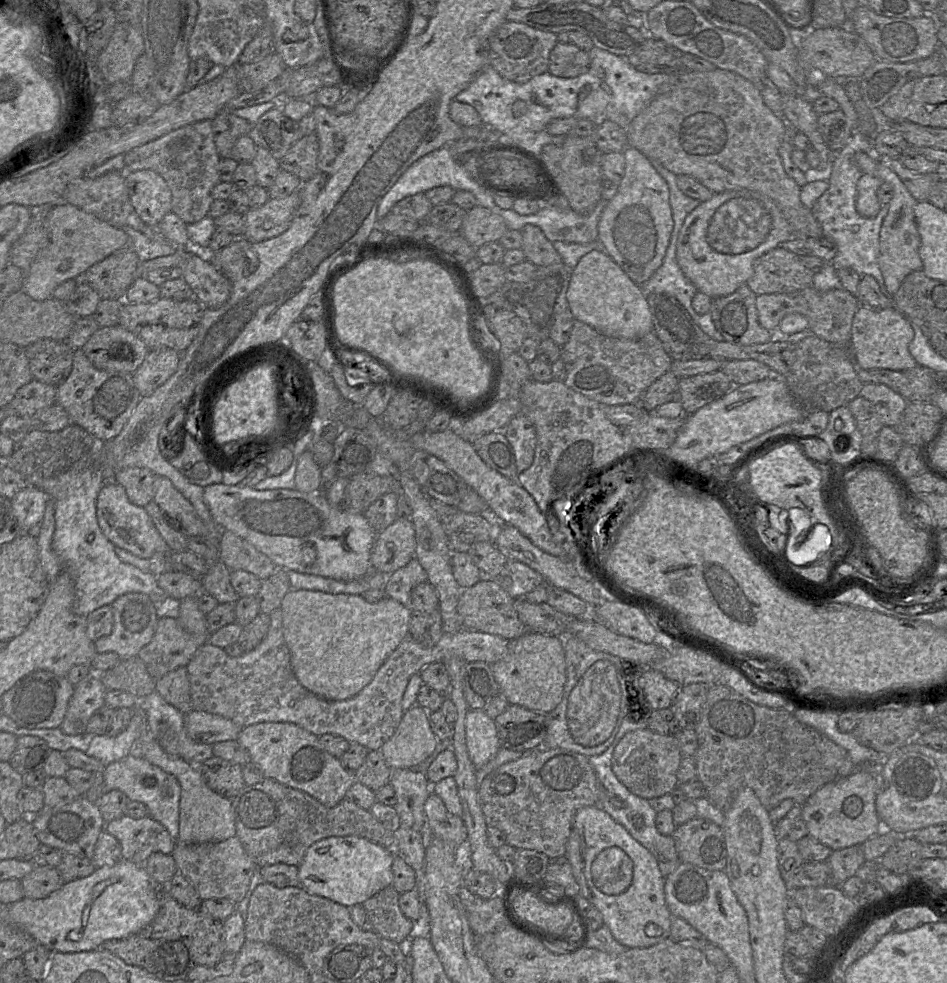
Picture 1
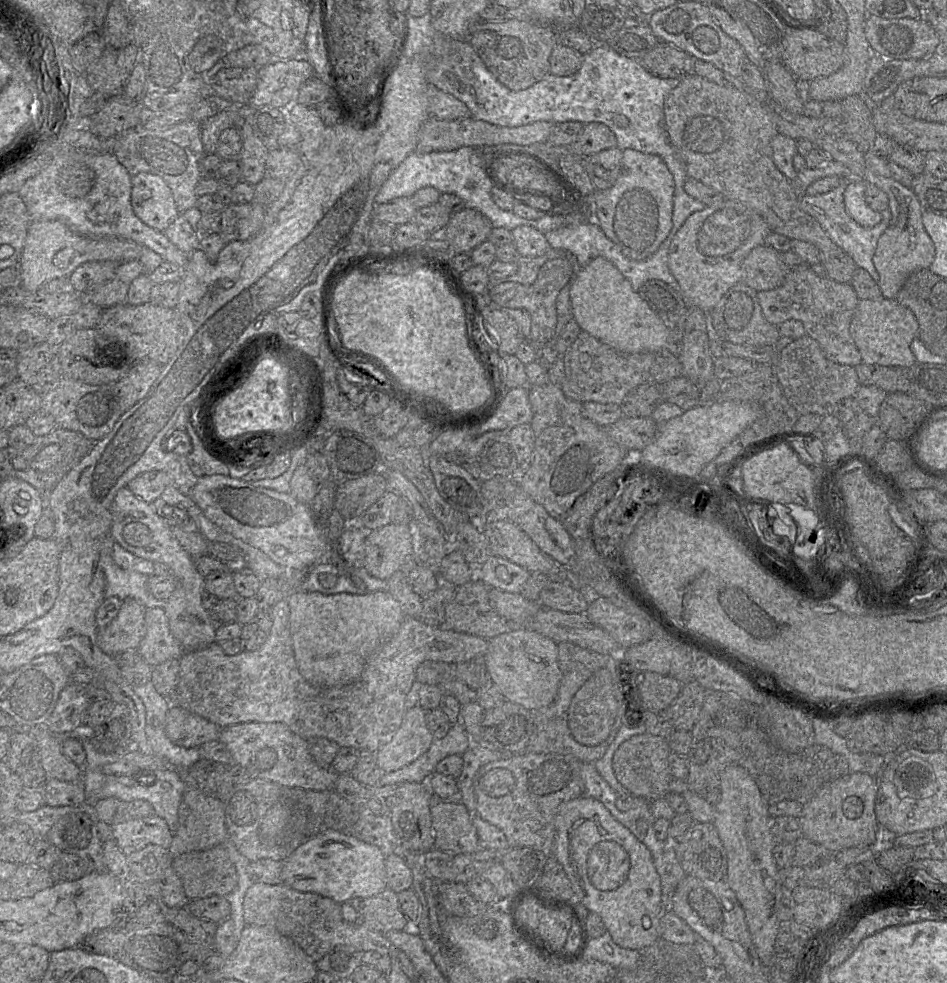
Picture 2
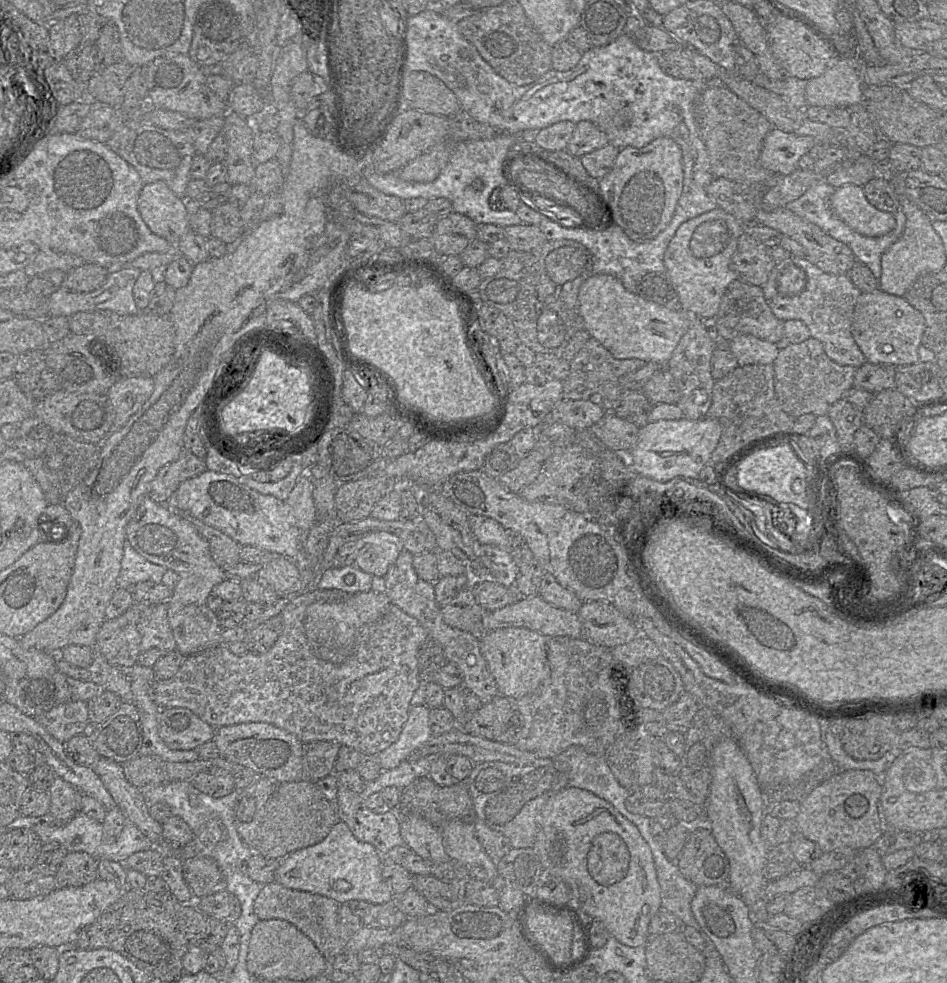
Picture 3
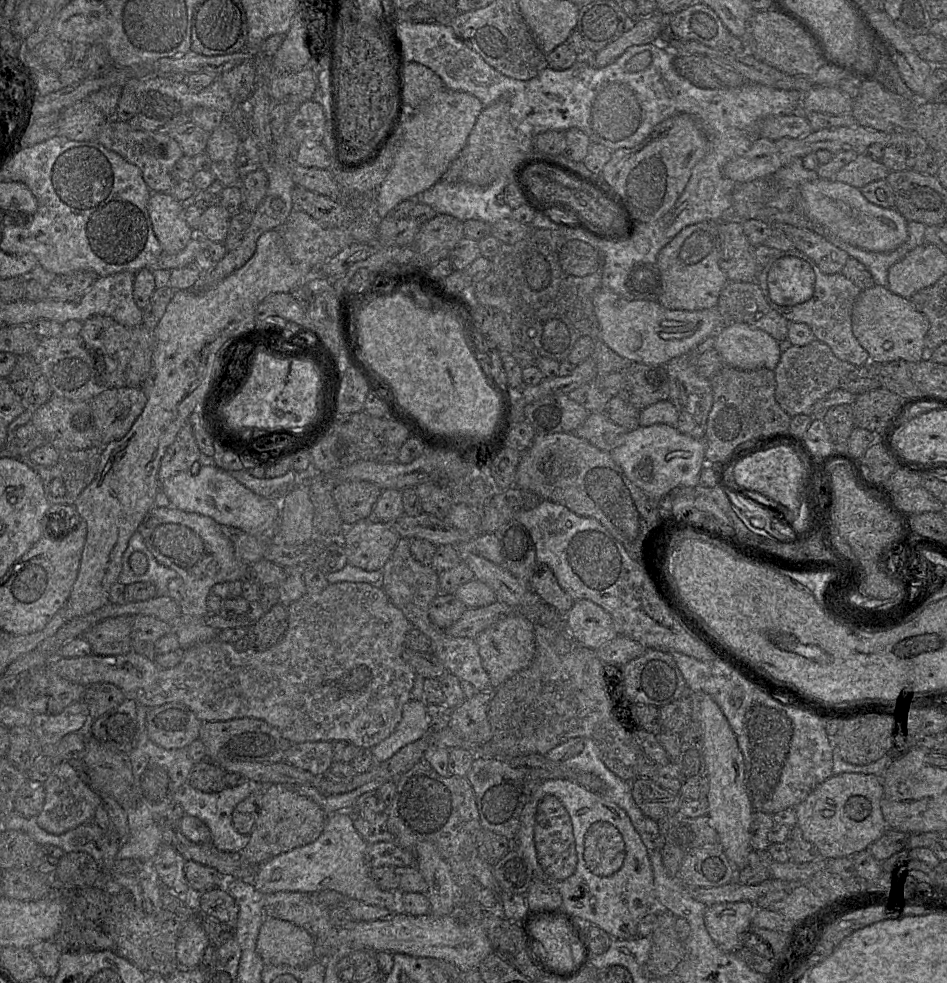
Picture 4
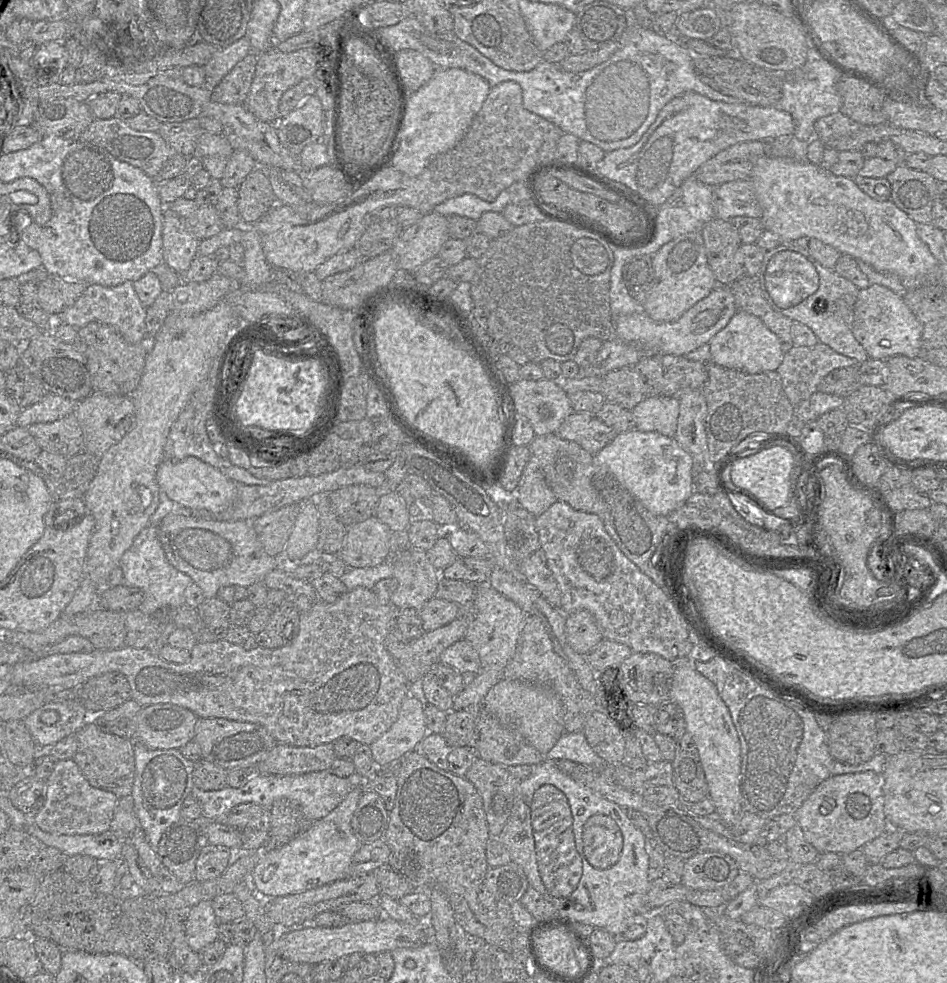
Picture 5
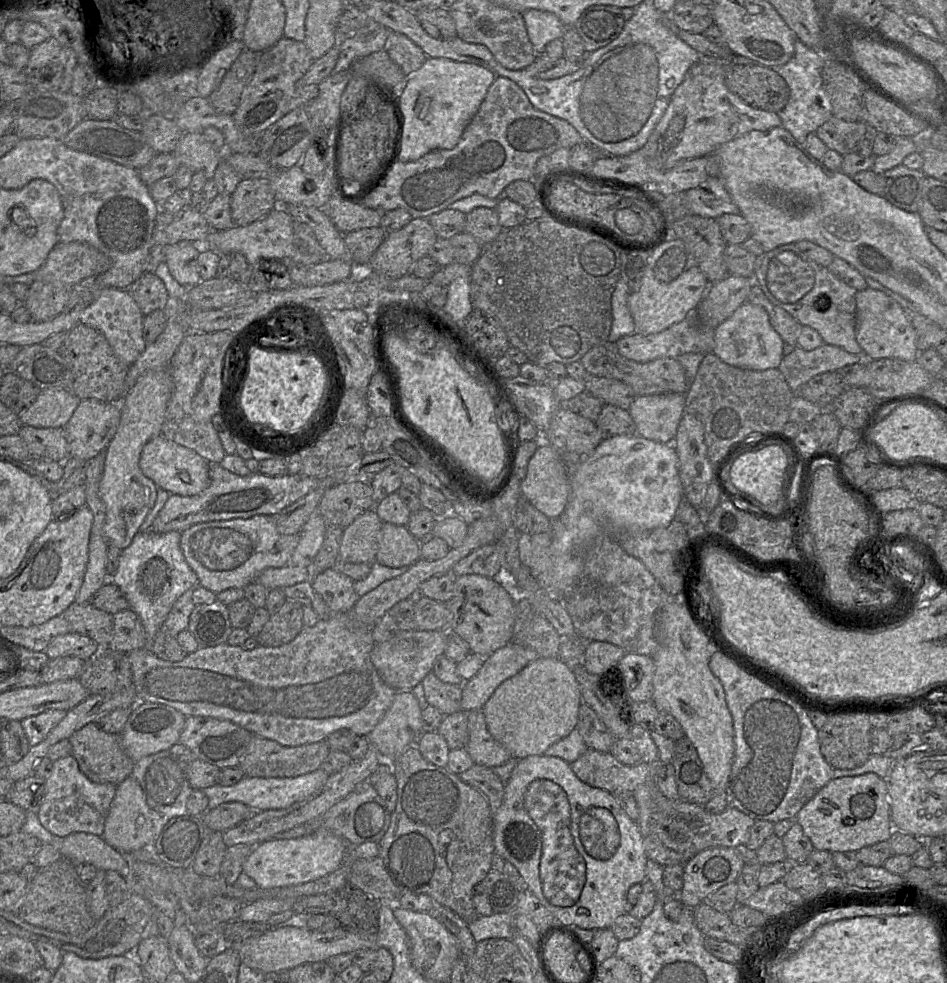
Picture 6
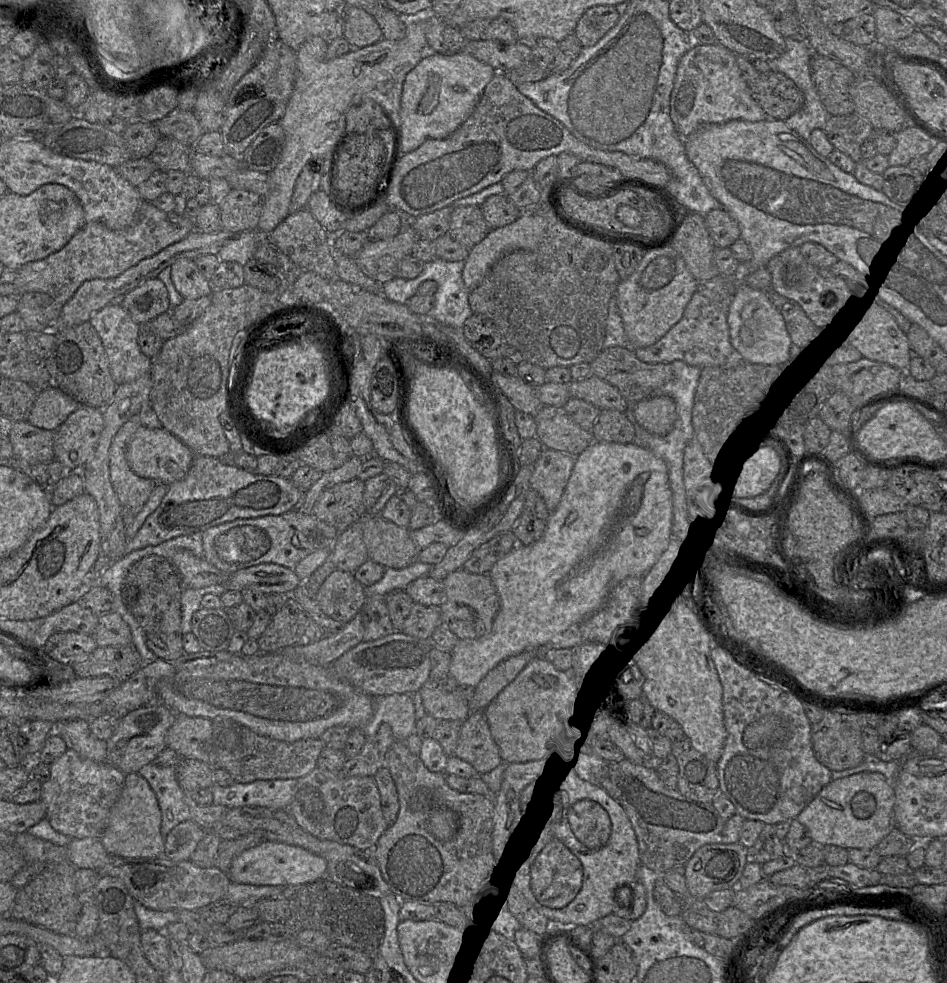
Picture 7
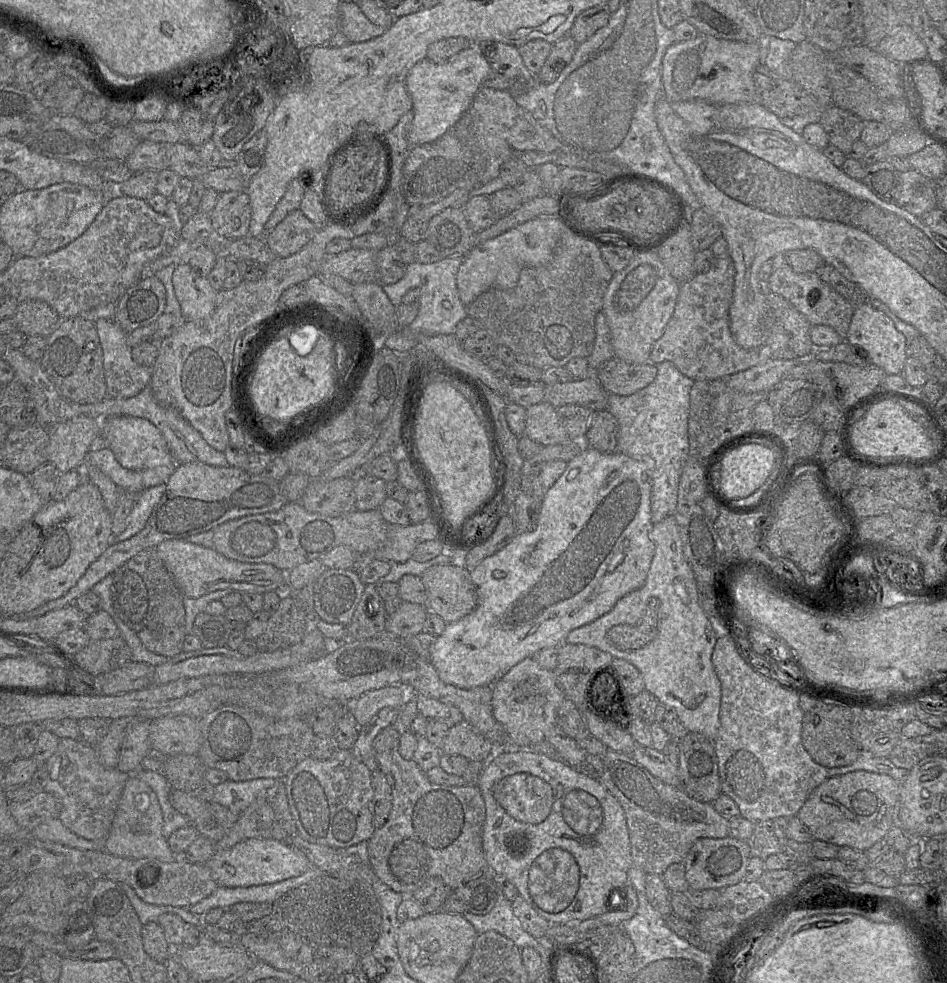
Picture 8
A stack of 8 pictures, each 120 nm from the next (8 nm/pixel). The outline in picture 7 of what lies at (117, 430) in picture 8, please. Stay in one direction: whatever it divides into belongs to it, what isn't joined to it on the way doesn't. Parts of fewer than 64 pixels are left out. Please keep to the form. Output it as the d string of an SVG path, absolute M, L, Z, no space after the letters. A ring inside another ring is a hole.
M141 426L126 451L127 462L136 475L163 485L182 480L188 474L195 456L190 448L162 427Z

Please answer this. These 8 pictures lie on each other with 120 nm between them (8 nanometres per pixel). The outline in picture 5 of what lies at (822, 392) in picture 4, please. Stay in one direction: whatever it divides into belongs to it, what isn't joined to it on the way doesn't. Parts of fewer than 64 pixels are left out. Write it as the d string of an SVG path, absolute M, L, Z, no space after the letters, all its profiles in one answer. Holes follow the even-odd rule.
M819 342L813 346L794 346L791 348L784 354L783 361L776 371L781 377L786 396L794 406L795 415L795 406L799 405L802 401L808 399L812 394L817 392L819 384L830 372L839 368L852 367L854 365L858 365L857 360L839 354L828 345Z

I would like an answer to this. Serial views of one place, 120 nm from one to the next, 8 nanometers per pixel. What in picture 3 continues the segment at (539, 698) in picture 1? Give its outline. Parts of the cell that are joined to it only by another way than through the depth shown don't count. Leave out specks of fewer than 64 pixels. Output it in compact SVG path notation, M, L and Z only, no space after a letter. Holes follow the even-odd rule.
M508 627L478 635L481 653L496 681L498 694L520 698L537 689L549 677L547 637L543 634L524 627Z

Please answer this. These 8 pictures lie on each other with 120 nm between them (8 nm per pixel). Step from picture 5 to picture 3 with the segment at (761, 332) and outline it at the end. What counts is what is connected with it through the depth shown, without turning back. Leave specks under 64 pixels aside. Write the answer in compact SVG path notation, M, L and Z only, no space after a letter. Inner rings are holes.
M739 335L726 344L737 358L739 366L773 364L779 353L776 344L752 335Z

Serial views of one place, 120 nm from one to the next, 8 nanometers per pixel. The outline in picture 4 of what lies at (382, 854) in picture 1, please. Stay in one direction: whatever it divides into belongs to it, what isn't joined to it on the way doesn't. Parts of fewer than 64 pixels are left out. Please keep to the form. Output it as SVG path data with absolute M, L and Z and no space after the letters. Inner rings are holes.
M336 812L328 816L323 832L315 841L262 863L251 881L265 895L275 892L315 894L333 890L348 899L385 908L393 913L402 912L398 892L381 890L370 877L371 868L367 864L368 845L355 829L351 812Z

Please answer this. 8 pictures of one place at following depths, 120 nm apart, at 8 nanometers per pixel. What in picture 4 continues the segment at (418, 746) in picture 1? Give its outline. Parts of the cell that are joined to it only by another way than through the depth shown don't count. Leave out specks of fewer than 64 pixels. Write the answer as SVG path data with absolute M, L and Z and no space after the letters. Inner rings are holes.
M409 700L403 706L401 721L393 733L370 749L375 764L388 760L401 748L429 733L426 705L423 701Z

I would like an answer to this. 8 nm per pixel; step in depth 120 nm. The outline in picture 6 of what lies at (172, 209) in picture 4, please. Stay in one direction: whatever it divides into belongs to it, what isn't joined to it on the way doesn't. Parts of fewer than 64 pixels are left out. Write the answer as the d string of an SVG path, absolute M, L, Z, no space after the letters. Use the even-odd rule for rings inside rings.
M178 242L164 246L164 263L171 275L183 286L189 288L199 284L198 257L201 246L193 242Z

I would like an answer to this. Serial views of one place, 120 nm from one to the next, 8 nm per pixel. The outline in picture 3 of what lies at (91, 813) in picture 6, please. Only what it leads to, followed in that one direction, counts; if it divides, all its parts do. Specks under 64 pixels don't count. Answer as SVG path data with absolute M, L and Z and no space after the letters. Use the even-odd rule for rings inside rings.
M55 777L48 791L50 808L47 814L55 826L66 825L81 812L83 794L63 779Z

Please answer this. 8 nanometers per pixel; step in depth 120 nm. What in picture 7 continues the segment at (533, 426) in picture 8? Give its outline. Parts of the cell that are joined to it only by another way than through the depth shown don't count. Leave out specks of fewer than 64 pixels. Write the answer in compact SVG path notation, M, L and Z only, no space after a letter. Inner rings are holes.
M543 405L534 420L537 425L536 437L546 449L577 457L594 442L591 431L582 429L563 407Z

